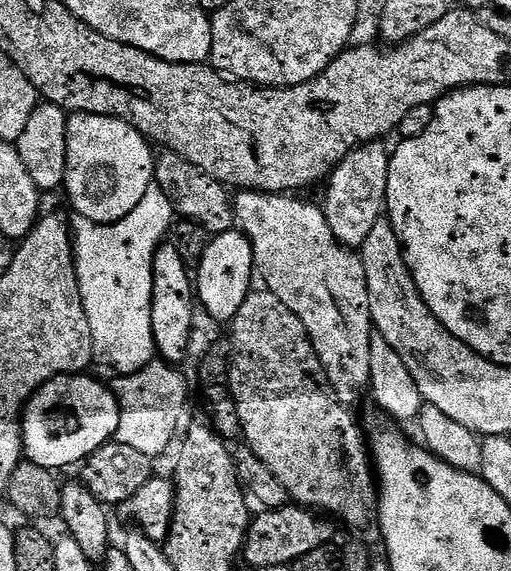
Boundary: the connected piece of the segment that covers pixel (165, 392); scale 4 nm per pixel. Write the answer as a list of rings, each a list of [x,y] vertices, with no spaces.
[[[154,359],[150,361],[148,365],[142,367],[142,369],[139,372],[126,373],[124,375],[118,376],[116,378],[117,382],[112,382],[111,388],[113,390],[114,395],[116,395],[117,397],[117,405],[121,409],[121,414],[119,415],[119,427],[117,428],[117,435],[115,438],[119,443],[123,443],[127,447],[132,447],[132,449],[134,449],[135,451],[143,451],[143,455],[147,455],[148,457],[154,459],[160,458],[160,453],[163,452],[164,449],[172,443],[173,436],[175,436],[177,433],[177,428],[179,428],[178,433],[179,430],[182,428],[181,416],[183,416],[185,413],[185,377],[177,369],[180,368],[174,367],[172,364],[166,363],[160,359]]]

